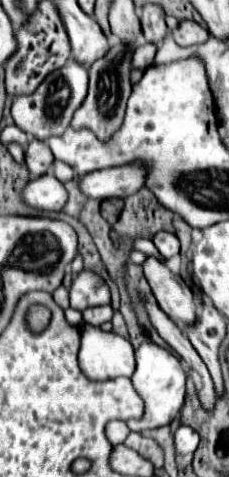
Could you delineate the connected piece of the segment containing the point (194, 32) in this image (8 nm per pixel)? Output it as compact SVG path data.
M181 20L179 26L173 30L173 38L179 46L193 46L193 44L203 44L209 40L209 30L203 28L201 24L193 20Z

